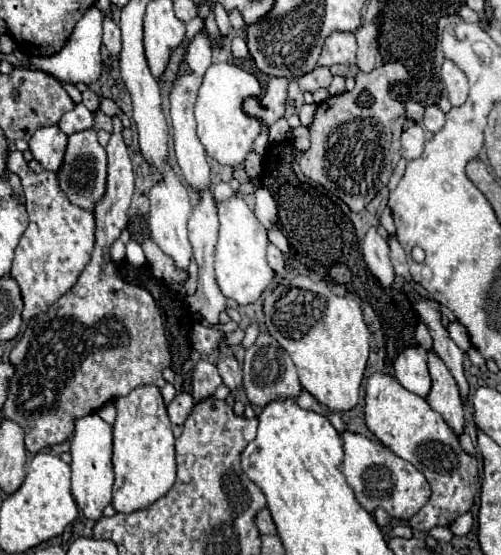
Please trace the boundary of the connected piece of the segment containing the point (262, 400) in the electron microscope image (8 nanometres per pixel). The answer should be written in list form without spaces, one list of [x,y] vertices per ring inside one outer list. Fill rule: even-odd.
[[[260,333],[258,339],[254,341],[254,345],[250,349],[246,349],[242,367],[244,367],[244,391],[250,399],[250,403],[256,407],[266,407],[268,403],[272,403],[276,399],[296,399],[302,391],[298,373],[296,373],[296,367],[294,367],[290,355],[268,333]]]

